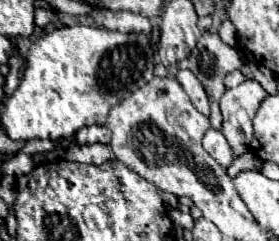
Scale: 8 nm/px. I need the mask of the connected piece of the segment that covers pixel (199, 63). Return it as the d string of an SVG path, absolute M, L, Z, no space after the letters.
M205 32L197 42L199 56L187 56L177 64L177 68L189 68L199 82L203 84L209 102L211 102L211 126L221 130L221 112L219 112L219 98L227 90L223 80L229 72L239 70L243 66L235 48L227 46L217 34Z

